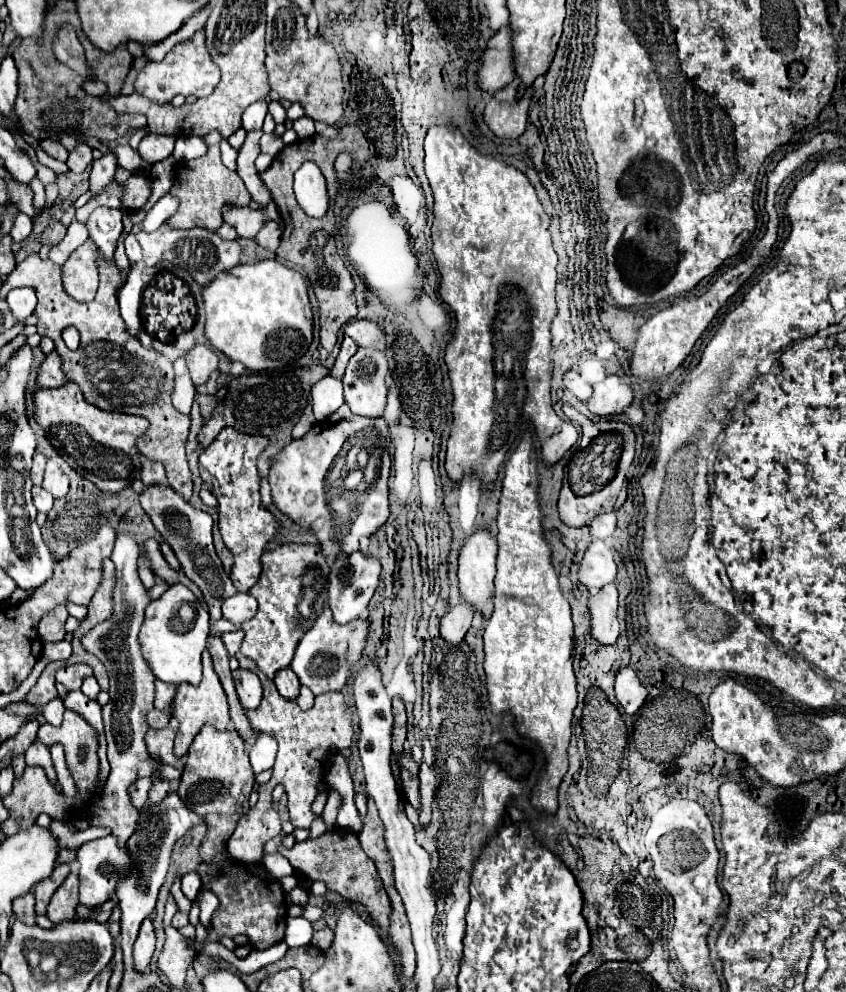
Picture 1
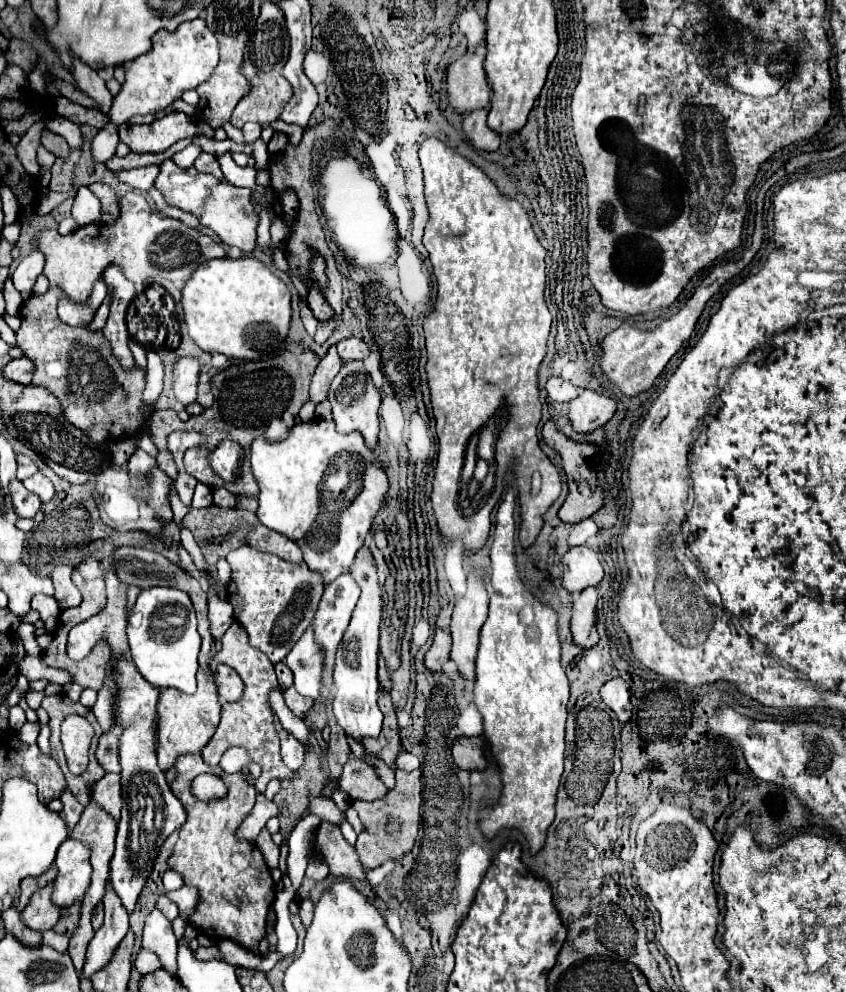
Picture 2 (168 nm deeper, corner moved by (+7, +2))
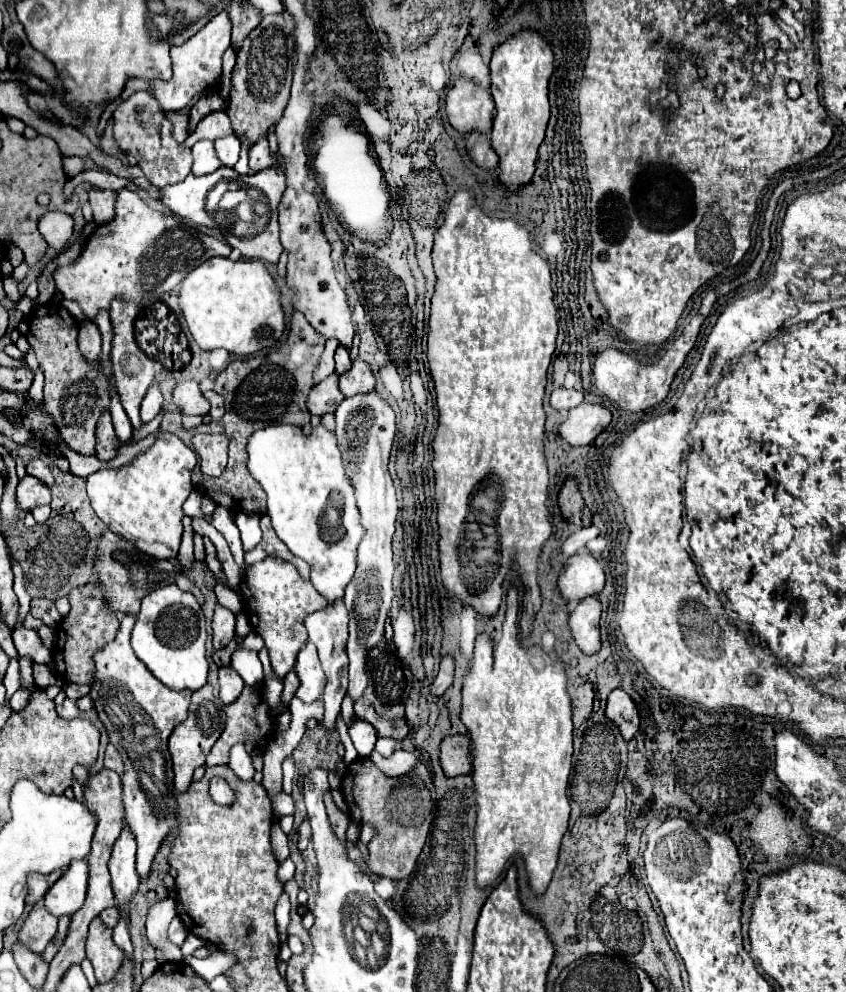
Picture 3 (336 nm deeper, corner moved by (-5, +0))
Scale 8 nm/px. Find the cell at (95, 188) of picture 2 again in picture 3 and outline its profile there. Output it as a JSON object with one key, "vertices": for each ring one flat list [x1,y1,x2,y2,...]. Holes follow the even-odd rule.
{"vertices":[[89,190,89,202,93,206,95,222,111,222,115,214,117,194,111,190]]}

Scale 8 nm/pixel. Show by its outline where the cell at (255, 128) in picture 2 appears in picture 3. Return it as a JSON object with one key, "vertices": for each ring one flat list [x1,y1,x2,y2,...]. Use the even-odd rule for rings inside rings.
{"vertices":[[265,138,251,148,249,168,253,172,261,172,261,170,267,170,267,168,279,168,279,162,271,156,271,150,269,150,269,144,267,144]]}

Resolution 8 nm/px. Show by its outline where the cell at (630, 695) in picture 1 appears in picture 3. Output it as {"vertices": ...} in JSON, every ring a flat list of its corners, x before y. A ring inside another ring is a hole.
{"vertices":[[617,688,609,694,607,706,605,706,605,716,619,726,625,742,629,742,639,730,639,712,635,708,635,702,621,688]]}

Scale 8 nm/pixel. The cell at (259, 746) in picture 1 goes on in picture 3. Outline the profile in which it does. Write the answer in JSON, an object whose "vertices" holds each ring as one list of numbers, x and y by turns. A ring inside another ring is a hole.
{"vertices":[[235,744,231,748,231,760,229,760,229,768,241,778,241,780,251,780,255,774,253,762,251,762,251,754,245,750,245,744]]}

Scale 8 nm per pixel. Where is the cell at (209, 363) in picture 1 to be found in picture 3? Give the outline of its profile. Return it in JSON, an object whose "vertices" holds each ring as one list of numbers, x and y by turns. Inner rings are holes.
{"vertices":[[181,382,173,390,173,402,181,414,205,416,209,412,209,402,203,398,197,382]]}

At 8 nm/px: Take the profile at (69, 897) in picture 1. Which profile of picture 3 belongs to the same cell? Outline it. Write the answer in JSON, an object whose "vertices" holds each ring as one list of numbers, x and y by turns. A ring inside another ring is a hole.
{"vertices":[[39,902,37,906,33,906,27,920,23,922,23,928,19,930,19,942,35,954,41,954,49,940,55,936,55,930,57,918,53,918,53,914,49,914]]}

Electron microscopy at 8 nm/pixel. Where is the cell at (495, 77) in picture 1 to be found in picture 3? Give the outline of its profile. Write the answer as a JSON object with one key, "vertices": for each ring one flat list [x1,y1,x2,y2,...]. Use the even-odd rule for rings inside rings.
{"vertices":[[457,78,445,98,447,120,459,134,487,134,491,130,493,110,491,96,469,78]]}

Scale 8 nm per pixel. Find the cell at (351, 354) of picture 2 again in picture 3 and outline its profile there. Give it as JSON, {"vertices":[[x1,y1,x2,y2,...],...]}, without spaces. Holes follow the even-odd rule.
{"vertices":[[357,360,357,362,353,362,351,370,345,376,341,376,339,388,345,398,357,396,357,394,369,394,375,390,375,376,371,374,371,370,365,362]]}

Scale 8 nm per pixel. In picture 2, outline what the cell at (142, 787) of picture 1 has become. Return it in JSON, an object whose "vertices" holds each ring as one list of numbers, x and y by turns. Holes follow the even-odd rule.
{"vertices":[[105,774,101,780,97,780,91,800,95,800,95,804,101,804,101,808,105,808,109,814,119,818,119,810,123,806,121,776,119,774]]}

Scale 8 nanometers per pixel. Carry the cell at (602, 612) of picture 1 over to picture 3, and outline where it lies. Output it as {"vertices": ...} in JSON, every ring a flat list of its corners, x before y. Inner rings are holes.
{"vertices":[[597,596,581,600,569,614,569,628,573,640,585,654,595,654,601,648,599,618,601,618,601,602]]}

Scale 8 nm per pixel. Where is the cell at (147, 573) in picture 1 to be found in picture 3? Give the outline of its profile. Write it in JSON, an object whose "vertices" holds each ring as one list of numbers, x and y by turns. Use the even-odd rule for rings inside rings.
{"vertices":[[125,616,117,636,105,648,93,654,95,678,89,686,89,696,99,720,107,730,109,742,117,748,125,764,125,772,121,776,125,818,137,838,137,872,141,878,147,878,161,840,171,828,177,826,175,796,171,794,173,770,167,738,173,728,187,718,191,690,169,690,167,686,161,686,161,682,157,682,149,670,145,670,145,664,133,654,133,648,129,646,133,622,133,616]]}

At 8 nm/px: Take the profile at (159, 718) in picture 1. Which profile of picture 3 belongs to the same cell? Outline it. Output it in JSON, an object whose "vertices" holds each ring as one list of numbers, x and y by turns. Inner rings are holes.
{"vertices":[[107,744,107,750,105,750,105,768,121,774,123,772,123,764,121,764,121,756,117,754,115,746,113,744]]}

